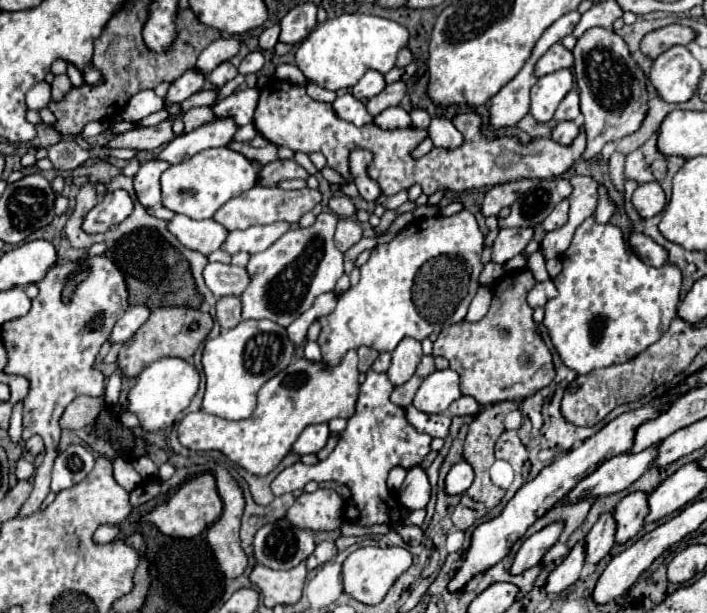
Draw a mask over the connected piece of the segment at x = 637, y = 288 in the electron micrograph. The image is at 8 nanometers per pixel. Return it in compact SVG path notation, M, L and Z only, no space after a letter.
M587 218L571 240L571 246L561 256L563 270L553 278L559 294L545 304L545 328L549 330L551 342L561 356L563 364L577 374L587 374L593 368L605 368L613 364L623 364L641 354L645 348L655 344L661 334L667 332L671 320L675 318L681 290L681 272L675 264L663 264L661 268L643 264L623 240L623 232L613 224L597 224Z

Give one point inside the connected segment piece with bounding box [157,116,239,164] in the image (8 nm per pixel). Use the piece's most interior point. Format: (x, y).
(218, 132)

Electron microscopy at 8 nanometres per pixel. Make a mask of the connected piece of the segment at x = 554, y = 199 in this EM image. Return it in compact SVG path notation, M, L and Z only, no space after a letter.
M551 178L551 180L539 180L535 188L527 190L513 206L511 214L503 220L499 220L499 226L517 228L517 226L535 226L541 224L555 204L569 198L573 186L567 178Z

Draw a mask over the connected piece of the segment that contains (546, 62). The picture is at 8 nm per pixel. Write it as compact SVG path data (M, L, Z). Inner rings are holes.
M557 42L557 44L553 44L553 46L541 56L541 60L539 60L537 66L535 66L535 74L537 74L537 76L545 76L545 74L563 70L563 68L573 68L573 66L575 66L573 52L567 50L561 42Z

